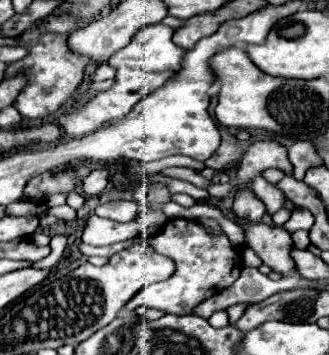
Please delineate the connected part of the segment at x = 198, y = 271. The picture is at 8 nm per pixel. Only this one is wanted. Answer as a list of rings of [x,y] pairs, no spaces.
[[[169,220],[153,236],[131,238],[131,240],[125,240],[119,244],[103,246],[103,248],[81,242],[79,252],[87,258],[89,256],[113,256],[137,240],[143,240],[143,242],[151,244],[159,254],[173,258],[177,264],[177,270],[169,280],[165,280],[161,284],[149,284],[149,288],[143,288],[133,300],[129,300],[129,304],[125,306],[125,310],[129,310],[129,312],[137,312],[139,306],[151,306],[151,308],[163,310],[167,314],[191,314],[193,306],[219,294],[221,290],[229,288],[239,278],[241,250],[237,246],[233,246],[231,240],[223,232],[213,234],[201,222],[195,222],[195,220]]]

